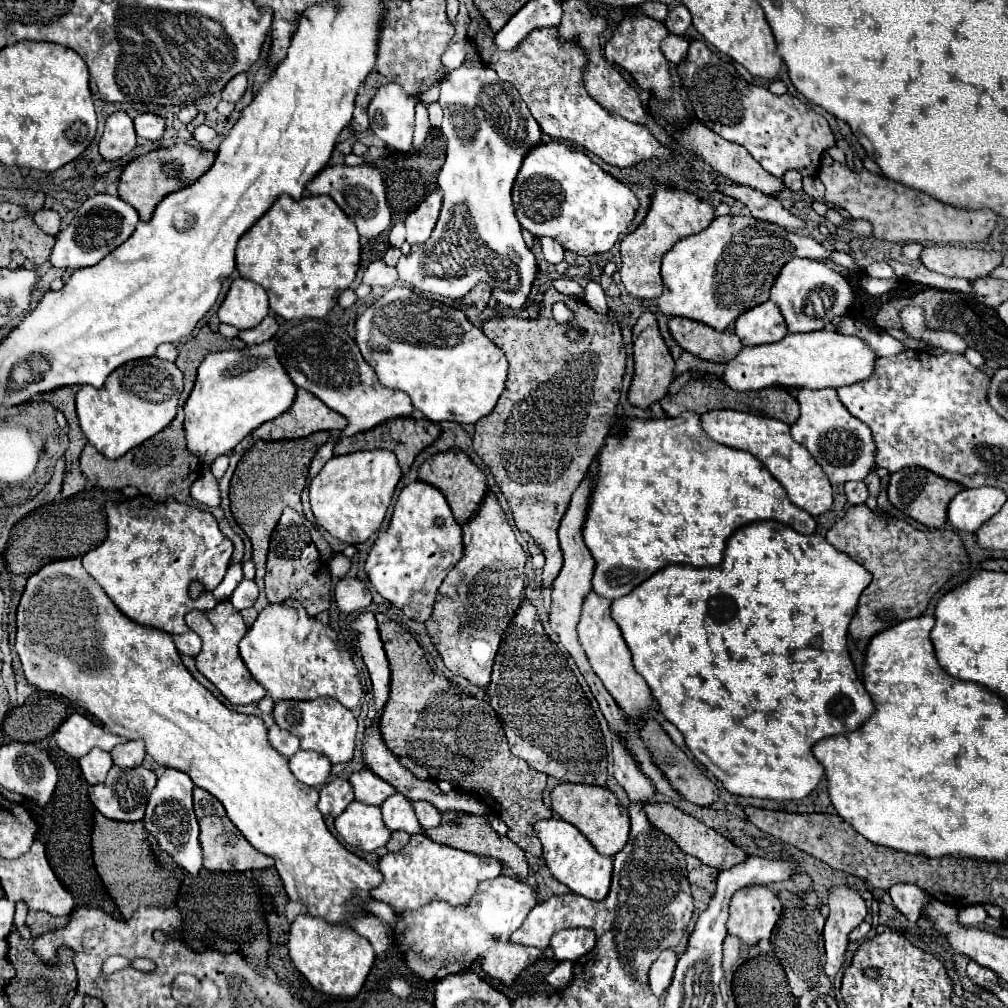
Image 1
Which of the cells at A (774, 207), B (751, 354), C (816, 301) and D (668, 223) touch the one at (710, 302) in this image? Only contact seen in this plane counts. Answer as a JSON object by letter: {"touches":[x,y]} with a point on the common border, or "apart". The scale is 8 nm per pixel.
{"A":{"touches":[768,221]},"B":"apart","C":{"touches":[791,260]},"D":{"touches":[672,247]}}

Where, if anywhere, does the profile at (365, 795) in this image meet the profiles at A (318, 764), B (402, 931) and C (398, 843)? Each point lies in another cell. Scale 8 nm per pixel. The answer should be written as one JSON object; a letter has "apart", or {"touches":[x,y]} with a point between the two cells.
{"A":"apart","B":"apart","C":"apart"}

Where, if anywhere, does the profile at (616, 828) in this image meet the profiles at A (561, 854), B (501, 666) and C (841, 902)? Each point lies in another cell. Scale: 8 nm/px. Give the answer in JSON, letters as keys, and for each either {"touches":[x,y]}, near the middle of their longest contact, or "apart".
{"A":{"touches":[583,835]},"B":{"touches":[582,783]},"C":"apart"}

